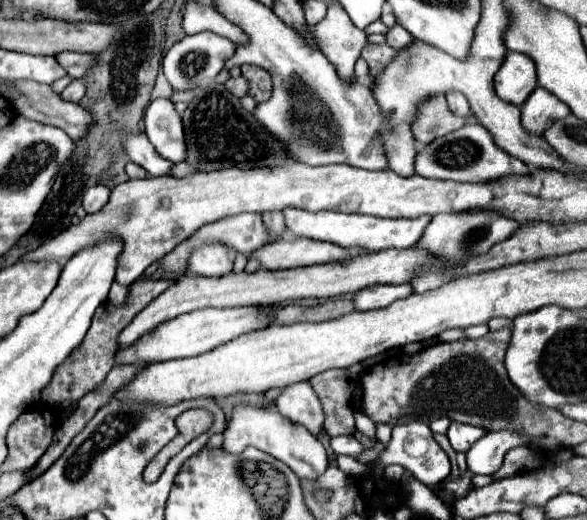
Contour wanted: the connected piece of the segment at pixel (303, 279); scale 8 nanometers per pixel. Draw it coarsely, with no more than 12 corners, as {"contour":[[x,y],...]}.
{"contour":[[419,248],[291,270],[181,276],[117,336],[135,344],[199,308],[333,298],[405,284]]}

